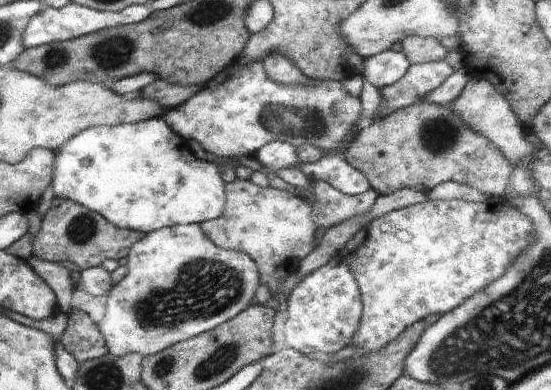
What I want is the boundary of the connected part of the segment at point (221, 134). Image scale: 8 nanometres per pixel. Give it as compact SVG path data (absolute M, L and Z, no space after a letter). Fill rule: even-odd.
M262 60L230 64L217 77L201 86L193 98L179 107L165 110L165 115L160 118L185 140L197 140L203 150L230 160L239 156L253 156L267 143L275 141L290 142L296 147L311 145L320 149L323 156L330 153L345 156L348 146L358 133L356 127L363 120L362 101L357 95L346 91L340 81L309 79L308 84L285 86L269 78Z

